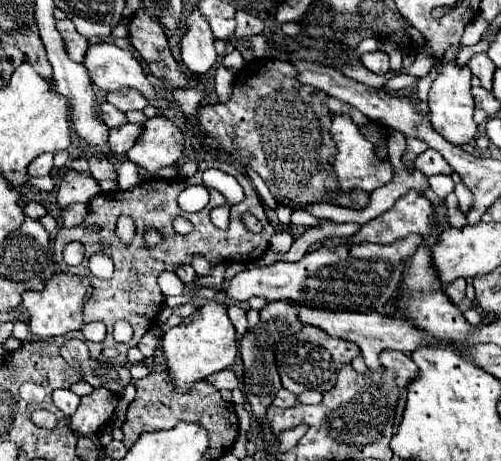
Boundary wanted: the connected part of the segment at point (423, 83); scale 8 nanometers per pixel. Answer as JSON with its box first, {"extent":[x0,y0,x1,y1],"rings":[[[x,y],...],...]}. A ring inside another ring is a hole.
{"extent":[417,69,437,102],"rings":[[[431,69],[429,74],[423,78],[418,80],[417,84],[417,97],[423,101],[427,102],[428,99],[428,92],[433,80],[435,80],[437,75],[437,69]]]}

